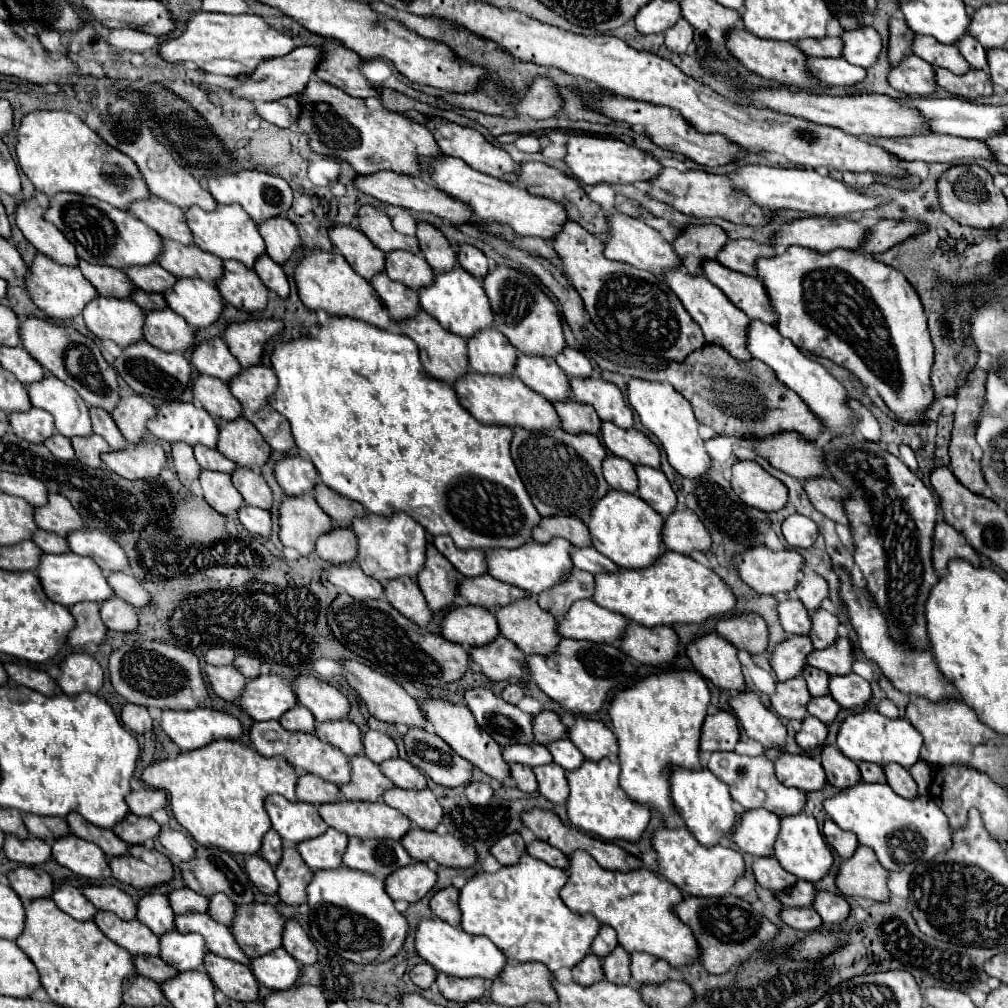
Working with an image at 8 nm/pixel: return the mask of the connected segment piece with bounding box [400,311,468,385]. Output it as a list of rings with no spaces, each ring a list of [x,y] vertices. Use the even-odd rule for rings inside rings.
[[[420,311],[420,317],[402,321],[400,327],[402,327],[404,335],[408,335],[412,341],[416,341],[416,345],[420,349],[420,361],[432,377],[436,377],[448,385],[454,385],[462,375],[468,373],[468,345],[466,345],[466,341],[462,337],[448,333],[434,317]]]

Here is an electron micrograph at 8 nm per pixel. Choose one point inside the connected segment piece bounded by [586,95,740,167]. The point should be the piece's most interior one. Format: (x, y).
(665, 127)

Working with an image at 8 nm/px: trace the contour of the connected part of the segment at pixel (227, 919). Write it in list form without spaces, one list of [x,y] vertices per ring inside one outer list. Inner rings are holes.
[[[218,893],[218,895],[214,895],[214,897],[210,899],[208,915],[210,915],[214,921],[230,927],[232,921],[234,921],[234,917],[236,917],[236,905],[234,905],[226,895],[220,895],[220,893]]]

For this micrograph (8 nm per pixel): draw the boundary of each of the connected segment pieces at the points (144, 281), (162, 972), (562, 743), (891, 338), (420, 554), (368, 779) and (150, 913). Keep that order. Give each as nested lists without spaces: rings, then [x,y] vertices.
[[[148,265],[148,269],[128,269],[126,275],[132,277],[136,287],[144,289],[146,293],[166,293],[176,283],[176,277],[172,277],[172,273],[160,265]]]
[[[134,957],[134,965],[136,965],[136,971],[156,983],[166,983],[168,979],[176,977],[176,969],[168,963],[164,963],[160,957],[154,959],[154,957]]]
[[[560,739],[560,741],[550,743],[548,751],[552,753],[554,761],[566,771],[574,771],[584,763],[584,755],[580,753],[580,749],[570,739]]]
[[[788,247],[774,257],[760,257],[760,261],[756,261],[756,277],[766,287],[776,311],[776,329],[780,335],[788,337],[796,347],[826,357],[858,375],[868,389],[874,389],[882,397],[900,423],[922,425],[928,421],[926,409],[934,401],[934,385],[930,381],[934,345],[930,341],[920,297],[900,271],[874,261],[870,255],[864,257],[848,249],[834,249],[832,253],[822,255],[804,247]]]
[[[368,513],[366,519],[356,519],[352,523],[352,529],[358,537],[360,549],[358,549],[358,565],[362,571],[380,583],[388,583],[398,577],[412,577],[424,569],[426,565],[426,531],[418,521],[412,521],[412,517],[404,513],[396,513],[396,517],[376,517],[374,513]]]
[[[358,755],[356,759],[350,759],[350,765],[352,765],[352,781],[348,785],[340,787],[344,799],[376,803],[376,801],[382,801],[384,791],[396,787],[380,771],[380,767],[376,763],[368,761],[366,755]]]
[[[150,893],[138,901],[138,921],[148,925],[158,937],[176,929],[176,913],[170,907],[166,895]]]

